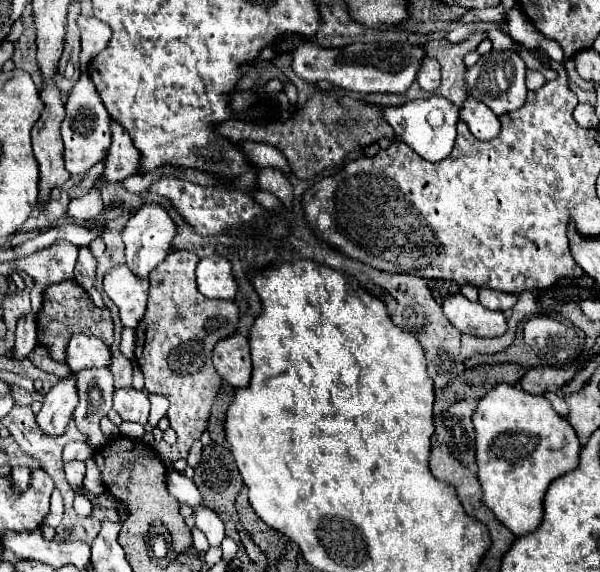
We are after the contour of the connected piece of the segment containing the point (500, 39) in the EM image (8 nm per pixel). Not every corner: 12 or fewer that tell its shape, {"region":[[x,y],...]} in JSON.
{"region":[[490,30],[488,40],[493,50],[514,50],[510,36],[500,30]]}

